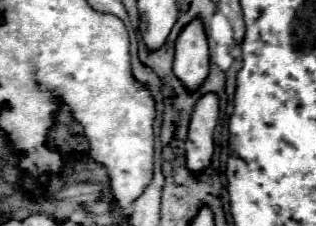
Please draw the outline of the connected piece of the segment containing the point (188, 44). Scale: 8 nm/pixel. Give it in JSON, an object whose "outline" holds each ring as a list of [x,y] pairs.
{"outline":[[[199,19],[189,23],[175,43],[173,73],[185,85],[185,89],[189,89],[189,93],[197,91],[209,75],[207,37]]]}

